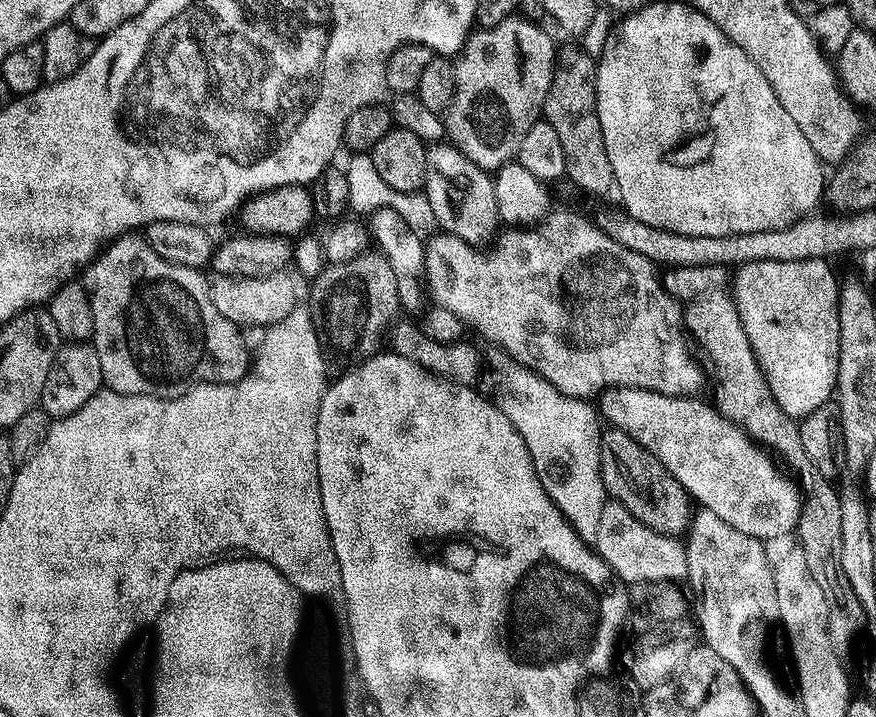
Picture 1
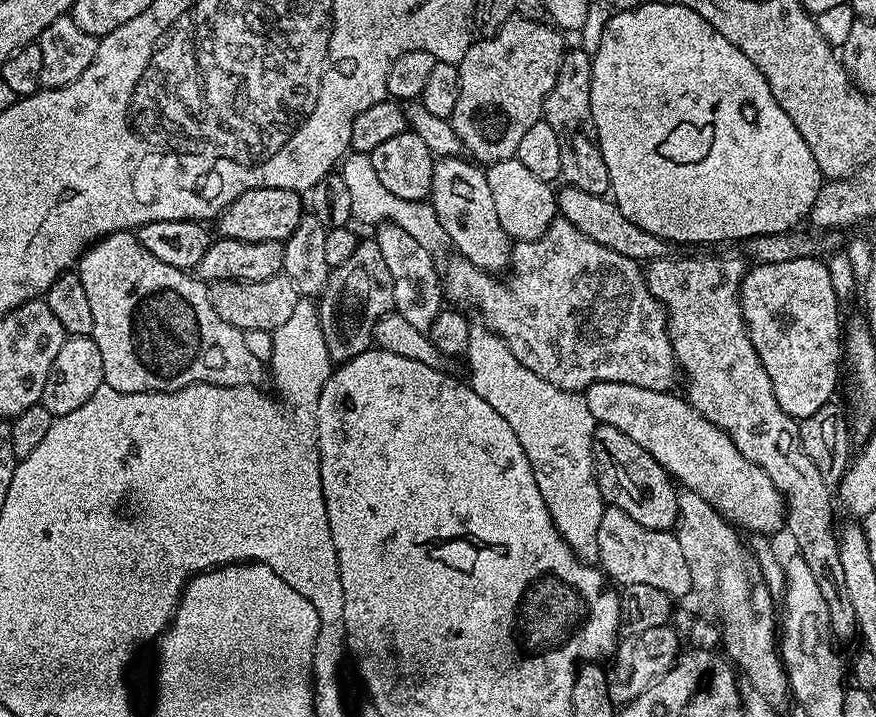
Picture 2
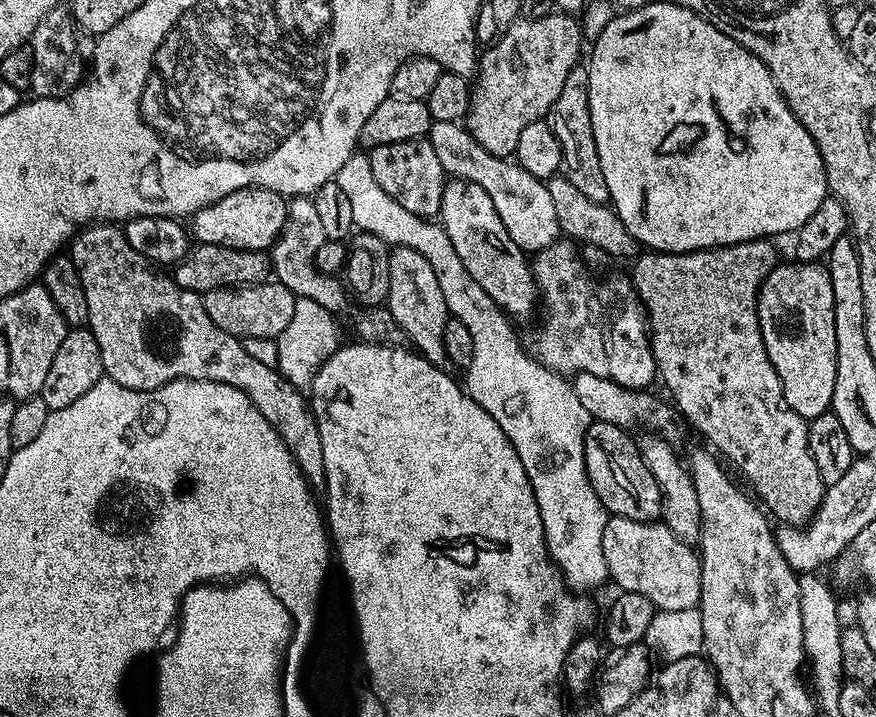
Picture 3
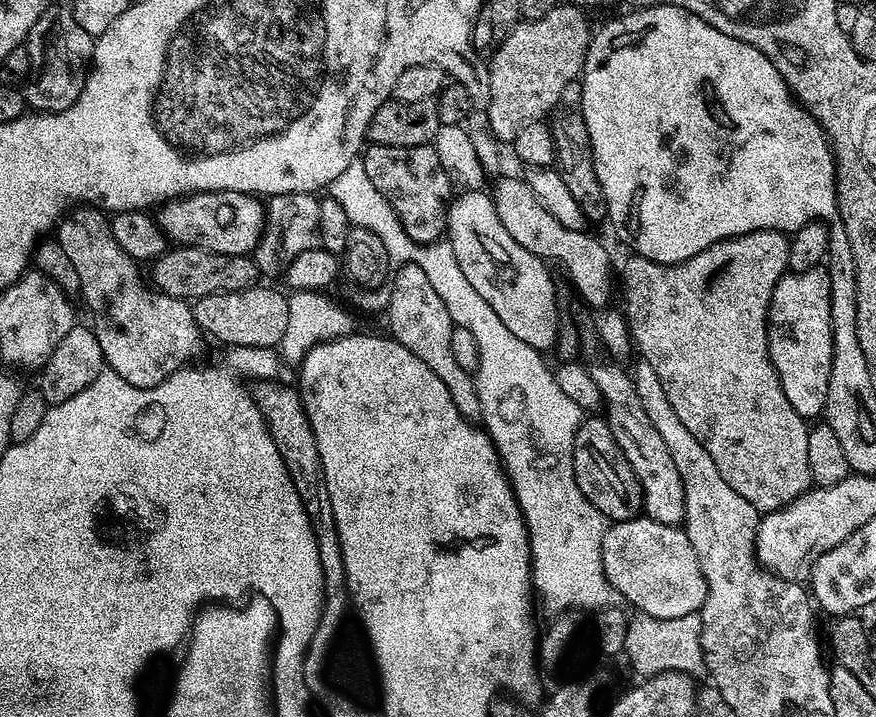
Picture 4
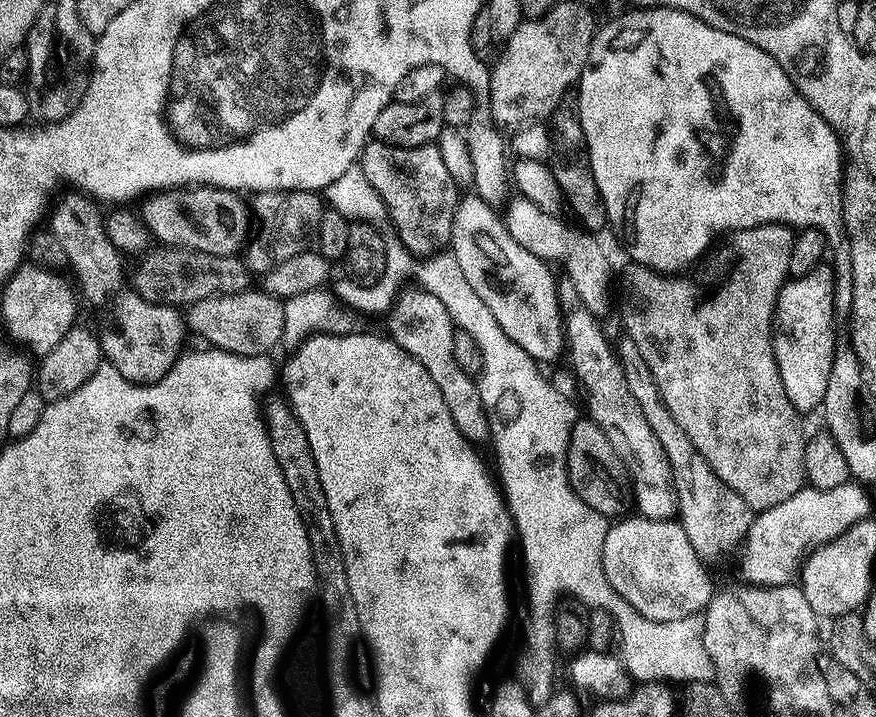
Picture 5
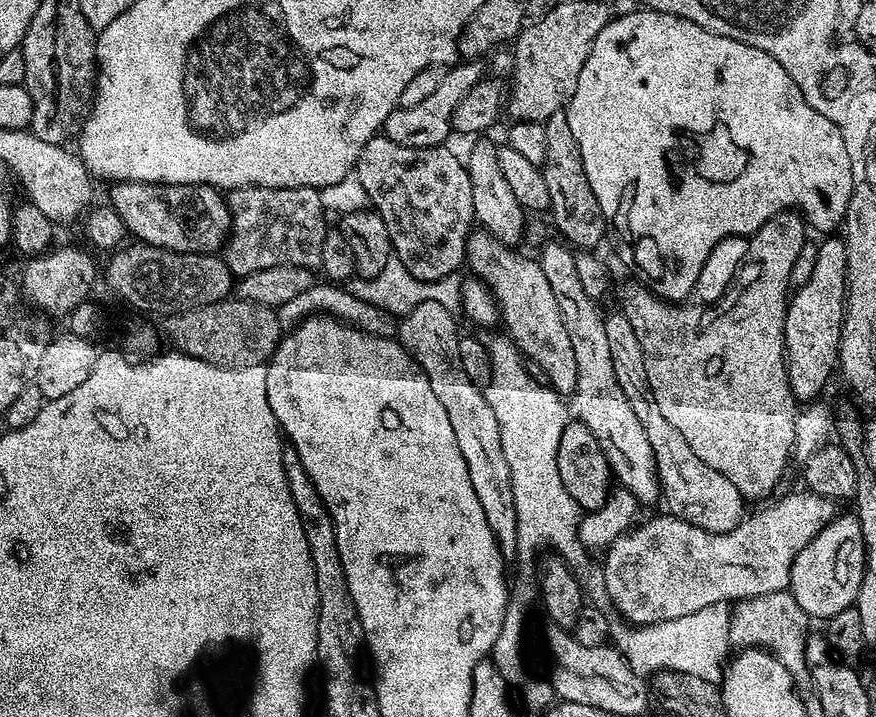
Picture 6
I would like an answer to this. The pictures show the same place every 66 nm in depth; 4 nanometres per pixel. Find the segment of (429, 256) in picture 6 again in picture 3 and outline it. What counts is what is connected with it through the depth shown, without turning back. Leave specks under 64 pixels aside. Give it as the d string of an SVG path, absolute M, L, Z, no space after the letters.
M427 138L410 142L390 142L390 146L378 146L367 153L370 170L374 174L374 182L403 206L410 214L425 218L436 218L442 206L442 190L446 183L446 175L441 162L434 154L434 148Z

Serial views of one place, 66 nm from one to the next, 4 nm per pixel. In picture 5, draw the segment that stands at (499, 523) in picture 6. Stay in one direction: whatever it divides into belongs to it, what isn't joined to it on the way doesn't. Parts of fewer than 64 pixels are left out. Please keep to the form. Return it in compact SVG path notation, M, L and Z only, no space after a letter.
M423 290L415 291L408 293L405 291L393 303L386 316L388 319L387 335L398 346L402 346L406 354L422 362L423 368L438 386L455 426L465 439L471 444L487 443L490 433L485 407L482 406L481 392L476 386L475 377L463 373L454 358L454 334L458 329L452 323L450 314L446 314L446 306L442 306L442 302L434 298L434 294Z

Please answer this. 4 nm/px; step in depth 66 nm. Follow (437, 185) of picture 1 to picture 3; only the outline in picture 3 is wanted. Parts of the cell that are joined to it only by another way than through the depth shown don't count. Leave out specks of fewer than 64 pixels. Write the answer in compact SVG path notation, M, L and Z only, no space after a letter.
M449 179L442 190L439 223L443 224L462 266L486 294L509 317L528 316L538 308L538 289L532 277L532 265L526 253L506 232L490 196L472 181Z

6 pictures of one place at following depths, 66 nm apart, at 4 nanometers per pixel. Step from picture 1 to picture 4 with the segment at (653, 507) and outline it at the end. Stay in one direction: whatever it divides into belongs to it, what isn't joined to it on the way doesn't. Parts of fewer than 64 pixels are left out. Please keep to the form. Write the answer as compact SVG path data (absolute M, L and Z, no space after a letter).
M596 414L581 419L578 434L574 434L572 461L578 490L582 490L588 501L609 521L635 520L641 515L644 507L644 491L630 462L626 462L618 442L614 442L614 434L607 419Z

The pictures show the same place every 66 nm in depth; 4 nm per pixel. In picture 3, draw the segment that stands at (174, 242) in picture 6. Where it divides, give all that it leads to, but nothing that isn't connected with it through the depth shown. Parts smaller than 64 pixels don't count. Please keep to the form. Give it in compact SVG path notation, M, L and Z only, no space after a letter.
M243 188L234 190L234 194L226 194L226 198L218 198L218 202L193 212L190 217L190 236L196 244L264 252L271 249L280 237L287 217L288 200L279 192L269 188Z

